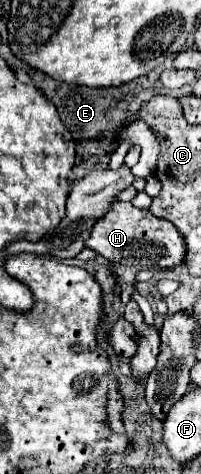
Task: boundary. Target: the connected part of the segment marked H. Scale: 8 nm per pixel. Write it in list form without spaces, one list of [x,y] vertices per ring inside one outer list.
[[[114,201],[110,205],[108,213],[94,223],[90,237],[84,245],[108,261],[136,265],[144,269],[150,269],[152,265],[172,269],[178,267],[180,261],[184,261],[184,239],[180,237],[180,233],[176,233],[174,225],[166,219],[152,215],[148,209],[138,209],[132,203],[124,201]]]

